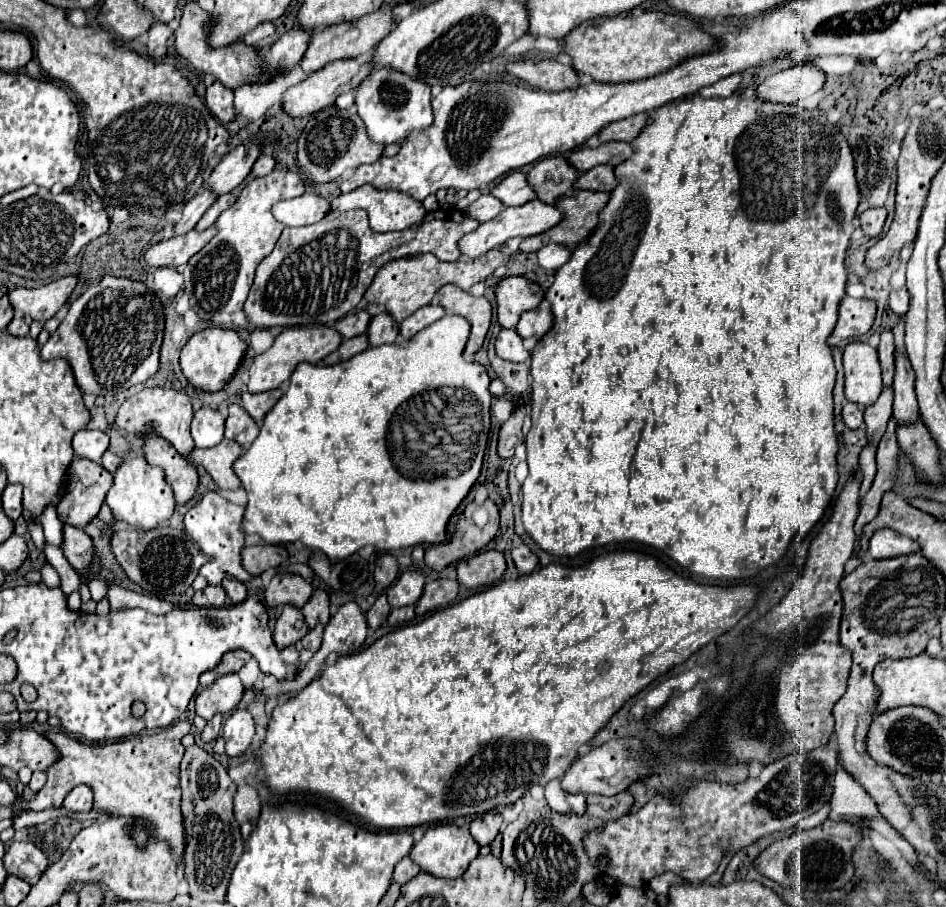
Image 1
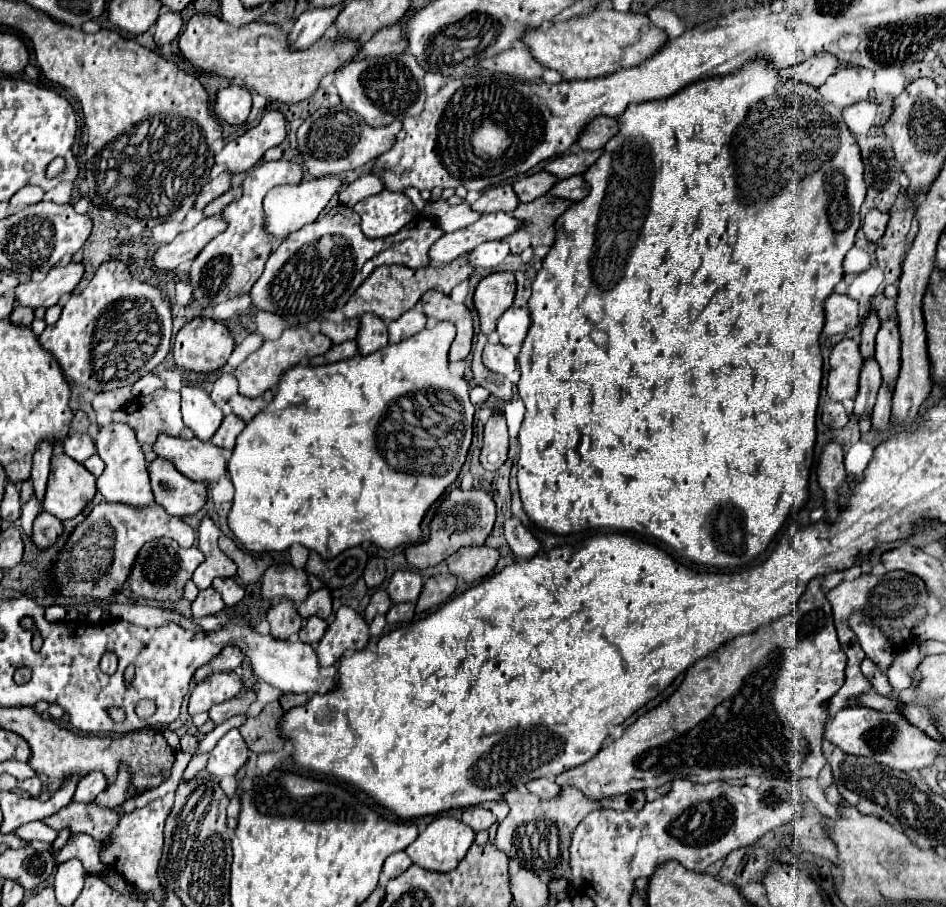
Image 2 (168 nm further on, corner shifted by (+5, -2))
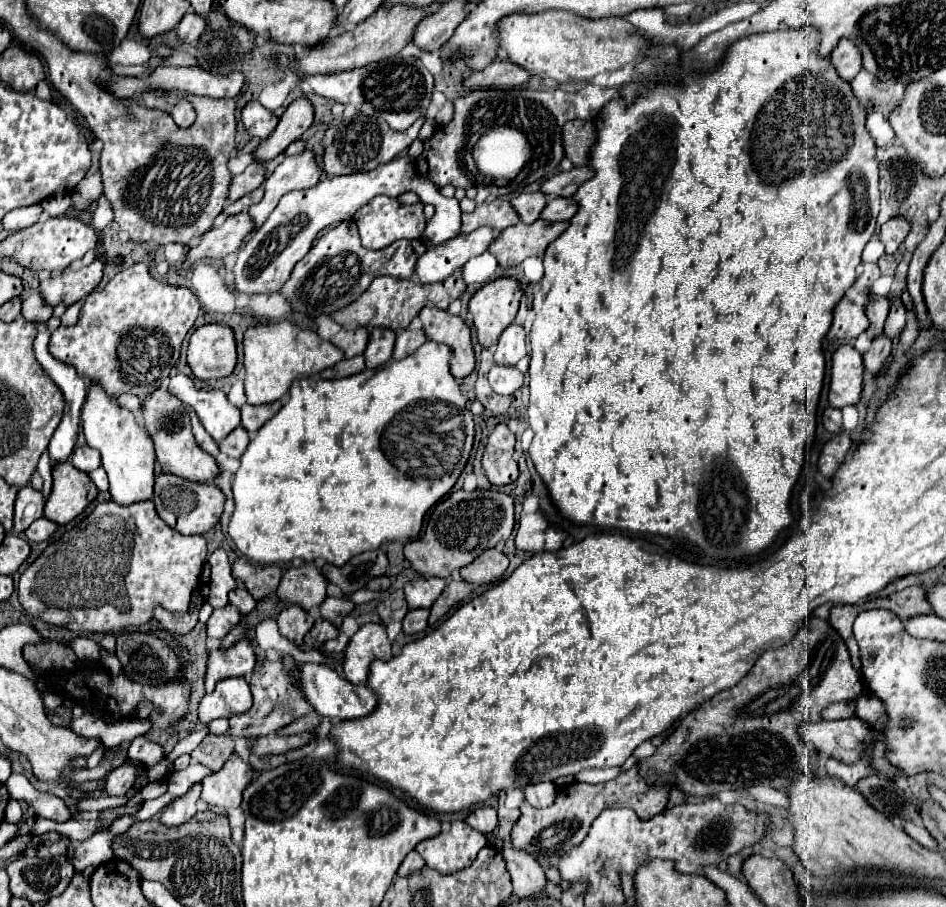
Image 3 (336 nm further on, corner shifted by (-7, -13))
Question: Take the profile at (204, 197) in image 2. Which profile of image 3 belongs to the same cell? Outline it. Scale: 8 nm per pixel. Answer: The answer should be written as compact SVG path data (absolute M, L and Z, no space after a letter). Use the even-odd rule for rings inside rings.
M251 163L241 175L233 177L231 181L231 189L229 189L229 201L237 201L241 195L247 195L251 191L255 191L261 183L263 183L263 177L265 175L265 169L261 163Z

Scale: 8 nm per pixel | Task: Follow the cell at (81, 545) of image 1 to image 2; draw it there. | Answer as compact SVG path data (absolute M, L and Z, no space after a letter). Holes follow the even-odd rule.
M45 512L37 514L33 522L33 542L39 548L47 548L49 544L53 544L61 532L63 532L61 522L53 514L45 514Z

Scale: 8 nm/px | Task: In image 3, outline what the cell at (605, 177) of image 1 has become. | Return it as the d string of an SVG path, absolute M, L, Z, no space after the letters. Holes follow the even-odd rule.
M555 197L547 201L545 211L541 213L541 219L545 221L569 221L577 213L579 205L571 197Z

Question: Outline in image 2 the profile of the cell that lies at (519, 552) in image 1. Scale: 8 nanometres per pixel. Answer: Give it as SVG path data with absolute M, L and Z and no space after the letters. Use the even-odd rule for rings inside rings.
M511 516L503 522L503 532L505 532L505 538L511 546L511 550L515 552L517 558L533 558L537 552L539 552L539 540L531 534L529 528L525 528L519 518Z

